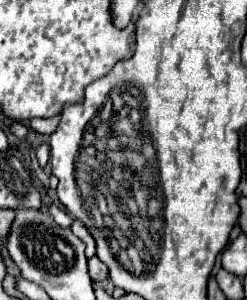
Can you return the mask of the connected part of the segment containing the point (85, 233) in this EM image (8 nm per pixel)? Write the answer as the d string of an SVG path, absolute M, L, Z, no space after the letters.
M75 220L75 222L73 222L73 226L71 226L71 232L73 232L77 238L81 238L81 240L85 242L85 246L87 246L85 254L87 254L87 258L95 256L95 240L93 240L93 236L89 234L89 230L83 226L83 222Z

